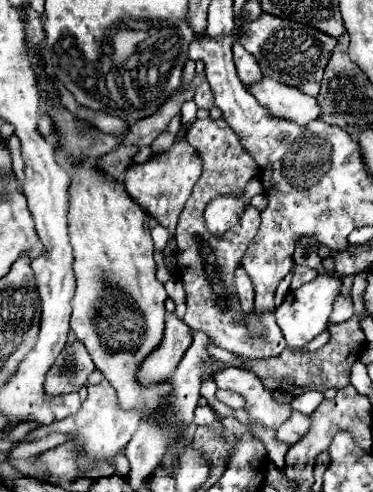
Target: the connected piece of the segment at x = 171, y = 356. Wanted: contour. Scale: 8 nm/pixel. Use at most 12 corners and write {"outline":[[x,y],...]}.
{"outline":[[166,315],[160,347],[140,365],[140,383],[168,379],[178,367],[192,329]]}

